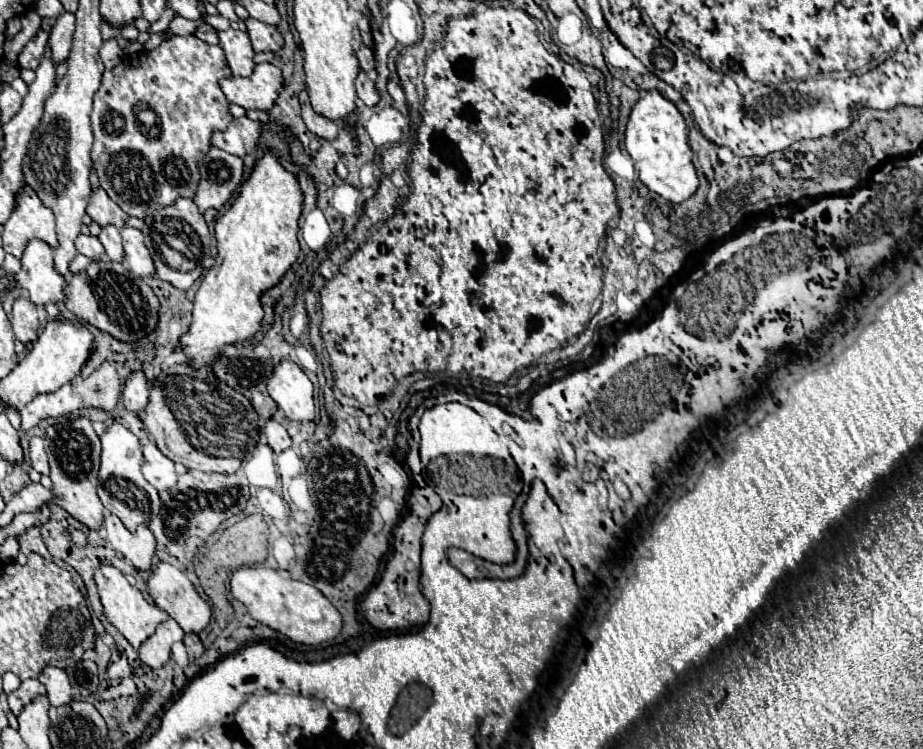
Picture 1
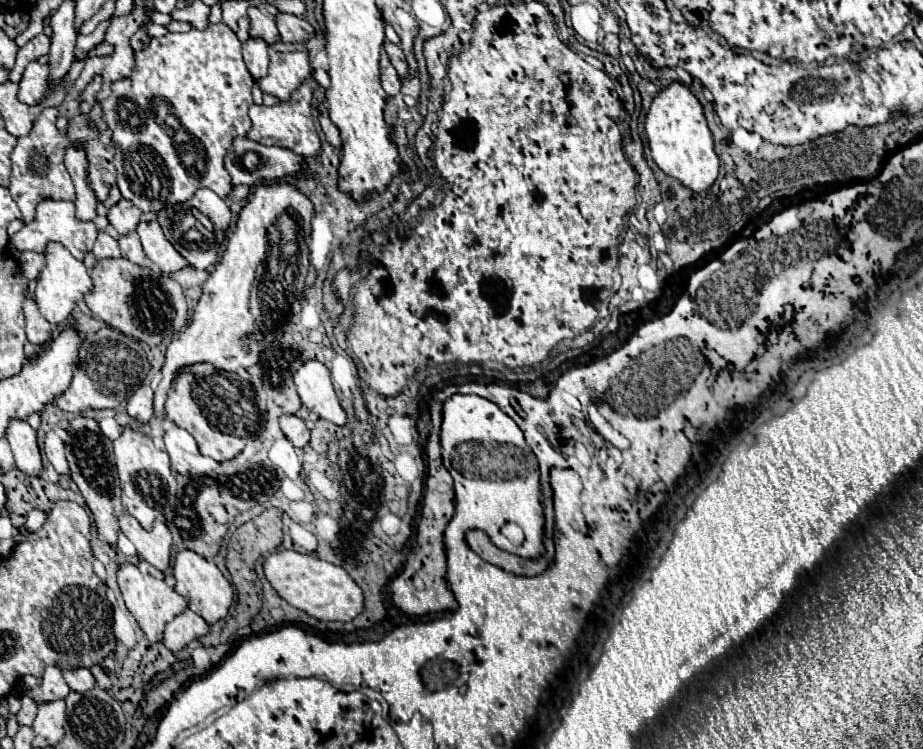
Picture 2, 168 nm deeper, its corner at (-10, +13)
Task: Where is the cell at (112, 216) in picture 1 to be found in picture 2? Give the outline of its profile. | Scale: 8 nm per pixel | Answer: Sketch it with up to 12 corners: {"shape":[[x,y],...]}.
{"shape":[[120,199],[108,221],[120,235],[136,229],[142,211]]}

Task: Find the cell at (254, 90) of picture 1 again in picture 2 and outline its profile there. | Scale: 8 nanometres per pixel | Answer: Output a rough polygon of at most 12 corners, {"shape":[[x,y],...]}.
{"shape":[[270,53],[262,93],[286,101],[310,77],[308,53]]}

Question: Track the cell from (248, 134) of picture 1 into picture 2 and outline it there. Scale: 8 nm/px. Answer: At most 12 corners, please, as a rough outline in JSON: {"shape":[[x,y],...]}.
{"shape":[[316,81],[272,107],[252,105],[246,137],[318,157]]}

